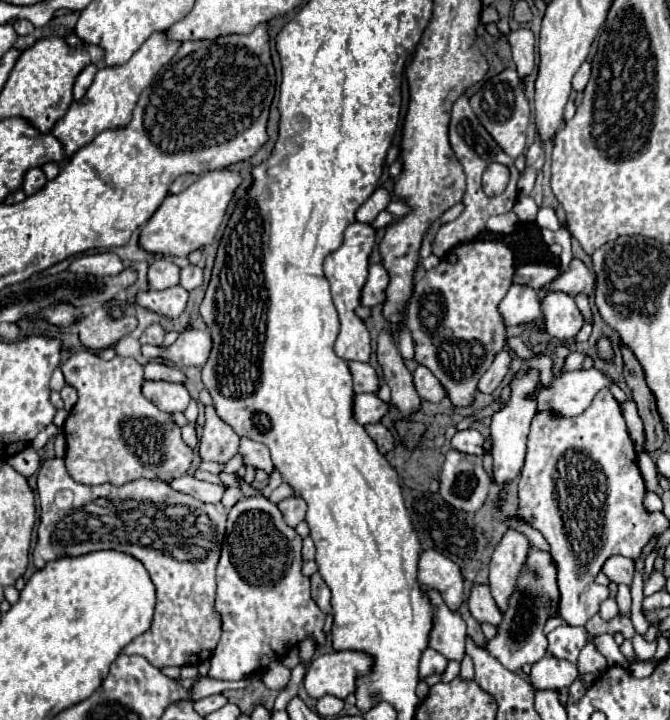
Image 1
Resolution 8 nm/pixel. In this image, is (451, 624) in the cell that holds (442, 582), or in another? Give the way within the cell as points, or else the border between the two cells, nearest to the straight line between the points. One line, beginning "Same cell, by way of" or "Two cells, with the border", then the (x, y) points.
Two cells, with the border (427, 594), (430, 591), (436, 590), (441, 595), (443, 602), (449, 607), (449, 610), (458, 611)

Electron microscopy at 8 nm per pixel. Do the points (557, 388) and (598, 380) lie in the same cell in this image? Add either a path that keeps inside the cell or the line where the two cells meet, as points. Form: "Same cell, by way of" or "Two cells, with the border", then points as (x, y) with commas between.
Same cell, by way of (577, 387)

